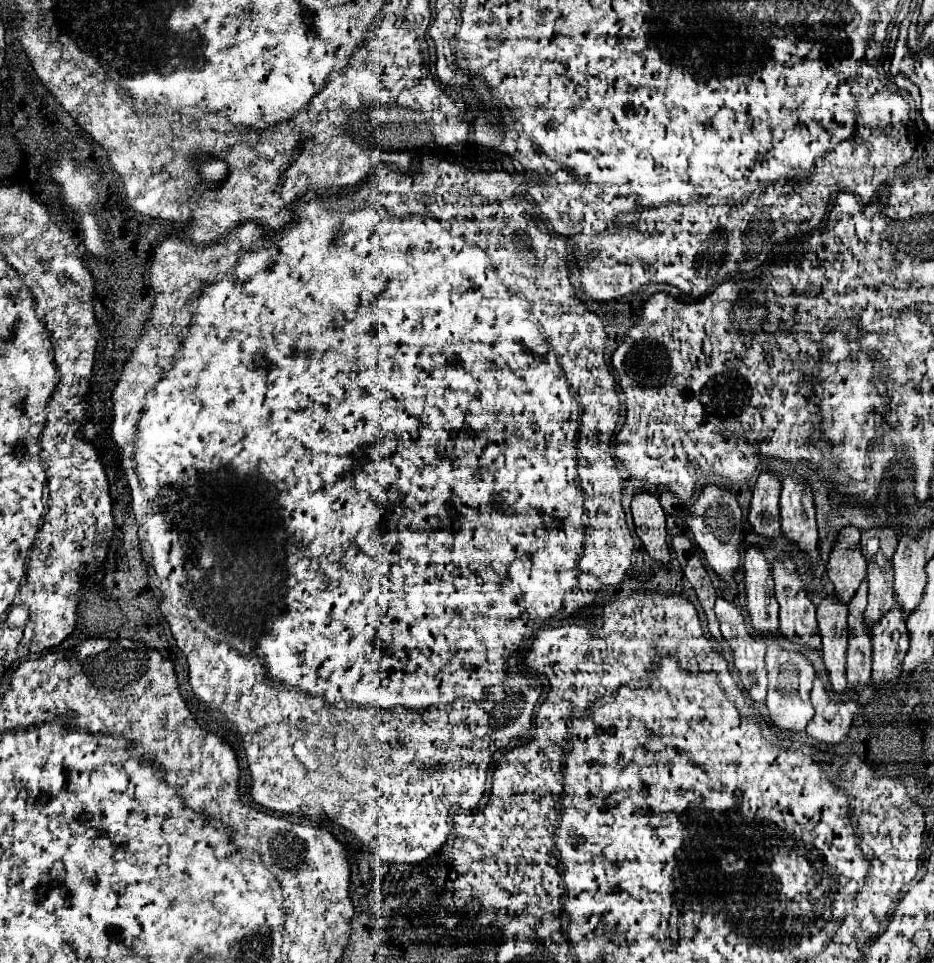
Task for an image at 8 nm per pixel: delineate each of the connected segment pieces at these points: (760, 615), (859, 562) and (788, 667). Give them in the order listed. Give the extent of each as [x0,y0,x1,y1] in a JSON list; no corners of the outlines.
[[744,547,778,631],[826,525,866,603],[766,639,816,731]]

